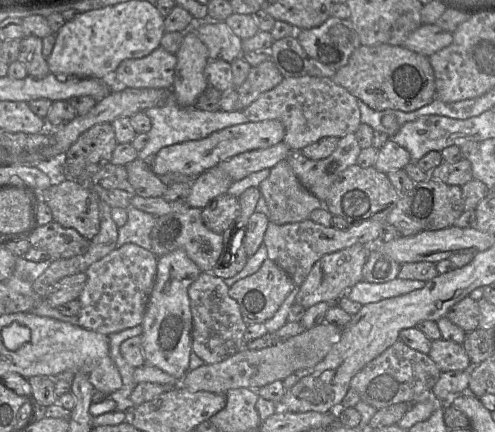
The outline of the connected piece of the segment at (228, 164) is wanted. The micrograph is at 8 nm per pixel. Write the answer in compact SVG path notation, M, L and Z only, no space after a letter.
M278 143L265 149L252 150L238 154L217 165L217 169L233 182L263 169L271 169L285 161L291 149L284 143Z

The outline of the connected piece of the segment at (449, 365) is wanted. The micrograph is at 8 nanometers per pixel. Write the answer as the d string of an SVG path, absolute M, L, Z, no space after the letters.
M443 339L431 342L428 355L441 372L464 371L472 368L471 361L462 345Z

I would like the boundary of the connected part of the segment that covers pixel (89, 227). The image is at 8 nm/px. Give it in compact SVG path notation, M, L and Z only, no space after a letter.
M65 179L39 194L50 208L54 222L76 230L89 241L97 235L100 229L98 198L85 184Z

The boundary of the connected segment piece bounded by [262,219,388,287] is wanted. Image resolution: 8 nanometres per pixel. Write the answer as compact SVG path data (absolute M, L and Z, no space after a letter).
M309 219L283 225L270 221L262 245L266 247L268 259L275 262L291 277L293 283L300 287L320 258L356 244L373 246L380 241L381 231L387 223L386 220L367 220L358 225L351 225L346 230L339 230Z

